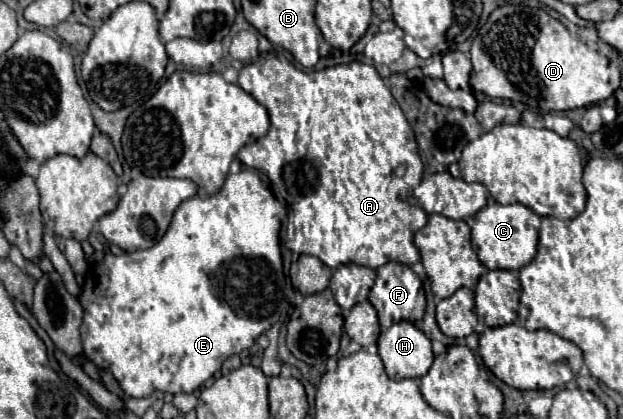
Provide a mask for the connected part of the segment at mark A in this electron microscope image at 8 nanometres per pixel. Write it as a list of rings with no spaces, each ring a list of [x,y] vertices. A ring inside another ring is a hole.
[[[265,53],[259,57],[259,61],[255,63],[249,63],[241,69],[239,73],[239,87],[245,89],[247,93],[251,93],[267,111],[269,111],[269,119],[271,119],[271,127],[269,127],[269,133],[261,139],[257,139],[255,143],[251,145],[245,145],[237,159],[247,165],[247,167],[253,167],[253,169],[261,169],[270,182],[275,185],[275,189],[285,189],[289,195],[295,197],[295,203],[293,203],[288,209],[288,227],[285,240],[285,246],[295,253],[307,253],[307,255],[315,255],[319,257],[327,267],[335,269],[337,265],[343,265],[343,263],[357,263],[357,265],[363,265],[363,267],[371,267],[371,269],[377,269],[389,261],[397,261],[397,263],[405,263],[405,265],[413,265],[421,259],[419,255],[419,249],[415,247],[413,243],[413,235],[427,225],[427,215],[421,207],[413,207],[407,197],[409,193],[413,191],[413,187],[417,187],[421,183],[421,177],[423,177],[423,163],[419,159],[419,153],[417,153],[417,141],[415,141],[415,135],[413,135],[413,129],[409,127],[401,107],[397,105],[397,101],[393,99],[391,91],[387,89],[387,85],[383,83],[383,79],[379,77],[377,69],[373,65],[365,65],[365,63],[359,63],[359,61],[353,61],[349,65],[337,65],[337,67],[331,67],[323,69],[323,71],[301,71],[297,69],[293,63],[289,63],[285,57],[277,57],[273,53]],[[403,167],[403,173],[399,173],[397,169]]]

